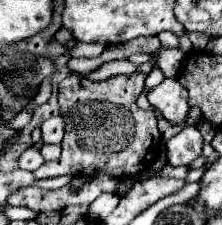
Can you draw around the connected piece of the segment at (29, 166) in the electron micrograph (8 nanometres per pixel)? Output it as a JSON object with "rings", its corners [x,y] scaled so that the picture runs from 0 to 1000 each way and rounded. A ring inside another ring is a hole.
{"rings":[[[131,653],[131,662],[113,662],[104,680],[95,680],[95,698],[86,698],[86,742],[95,751],[122,751],[122,760],[158,760],[167,742],[185,742],[203,716],[194,716],[194,698],[185,698],[185,680],[176,680],[176,662],[167,653]]]}

